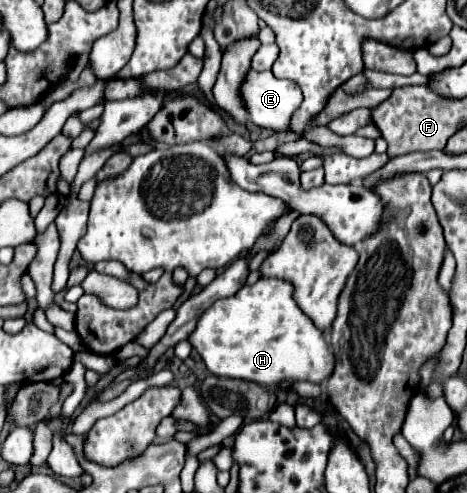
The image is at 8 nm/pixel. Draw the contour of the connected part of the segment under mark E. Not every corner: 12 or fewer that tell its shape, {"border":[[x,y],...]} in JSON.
{"border":[[271,71],[245,75],[239,95],[249,121],[287,131],[303,101]]}

